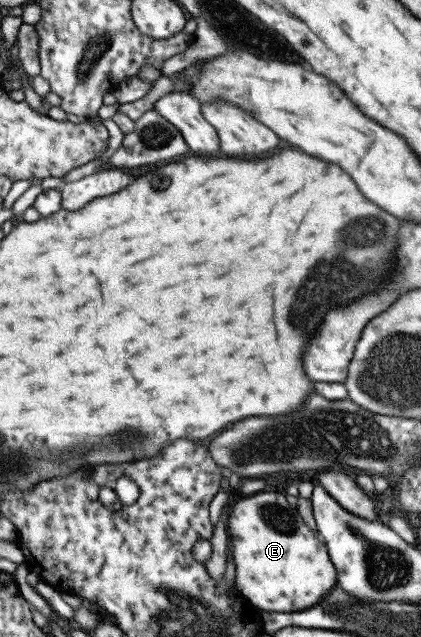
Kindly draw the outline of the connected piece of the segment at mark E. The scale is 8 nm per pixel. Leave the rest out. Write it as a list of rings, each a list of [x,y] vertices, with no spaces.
[[[258,492],[245,496],[233,505],[228,513],[228,534],[232,543],[232,560],[236,566],[236,588],[256,608],[270,612],[298,612],[320,602],[324,594],[334,588],[337,570],[327,546],[320,536],[308,528],[297,507],[293,507],[286,495],[279,492]]]

